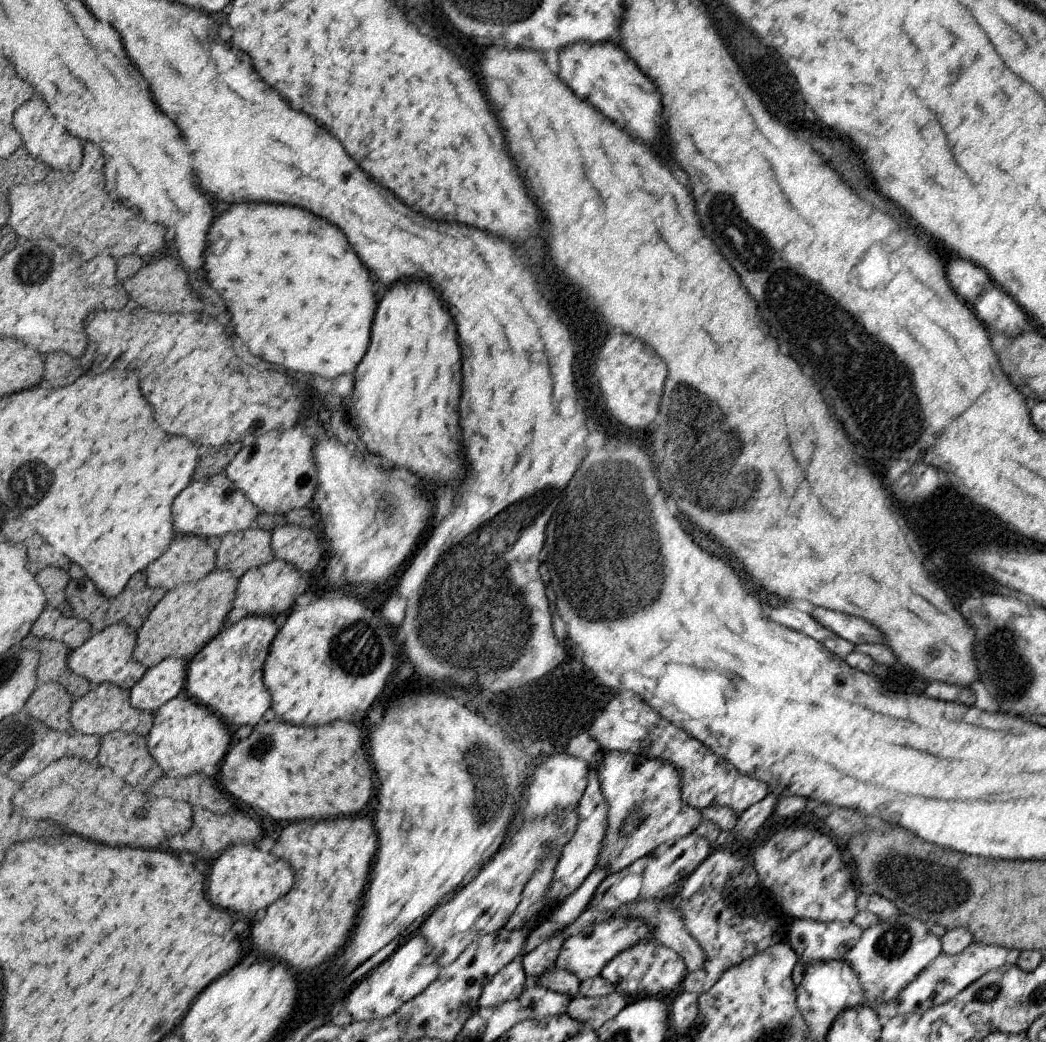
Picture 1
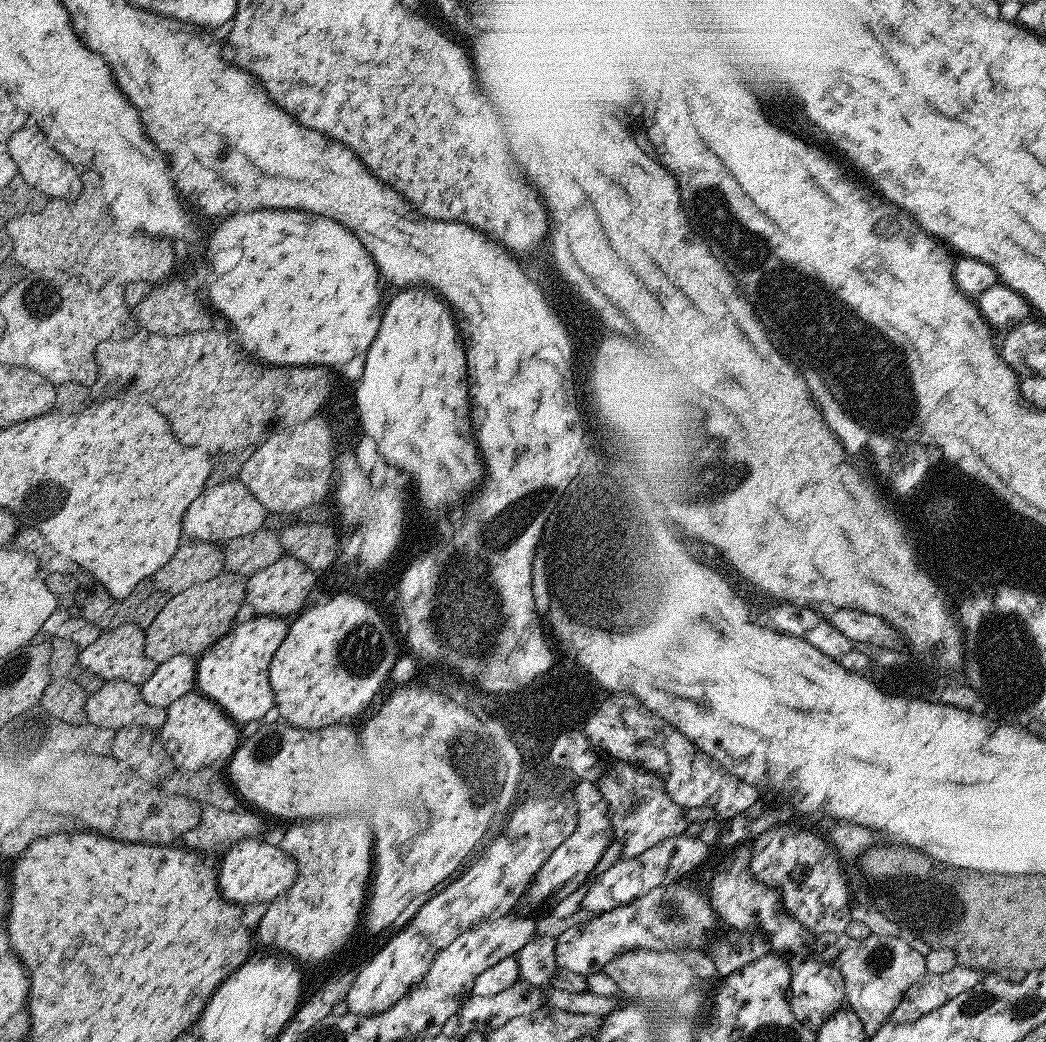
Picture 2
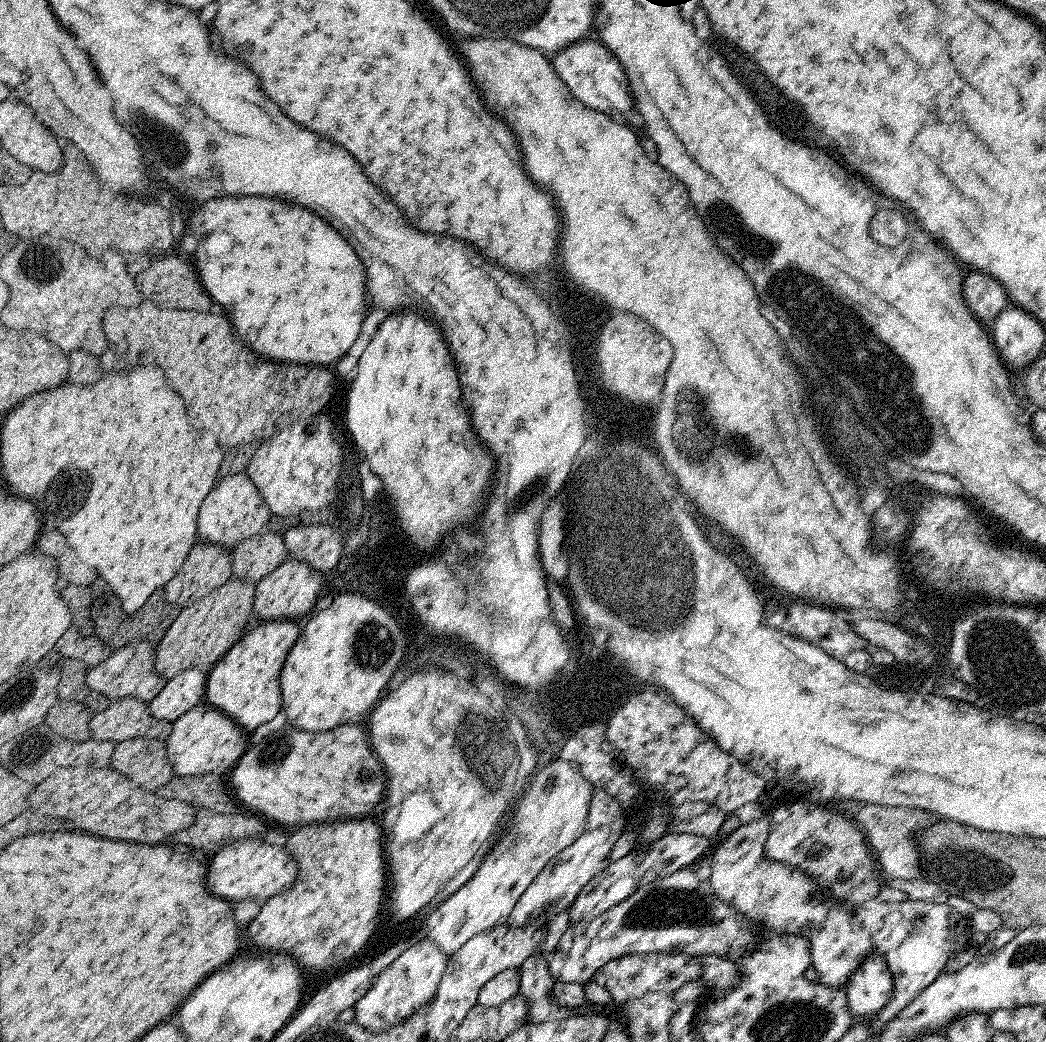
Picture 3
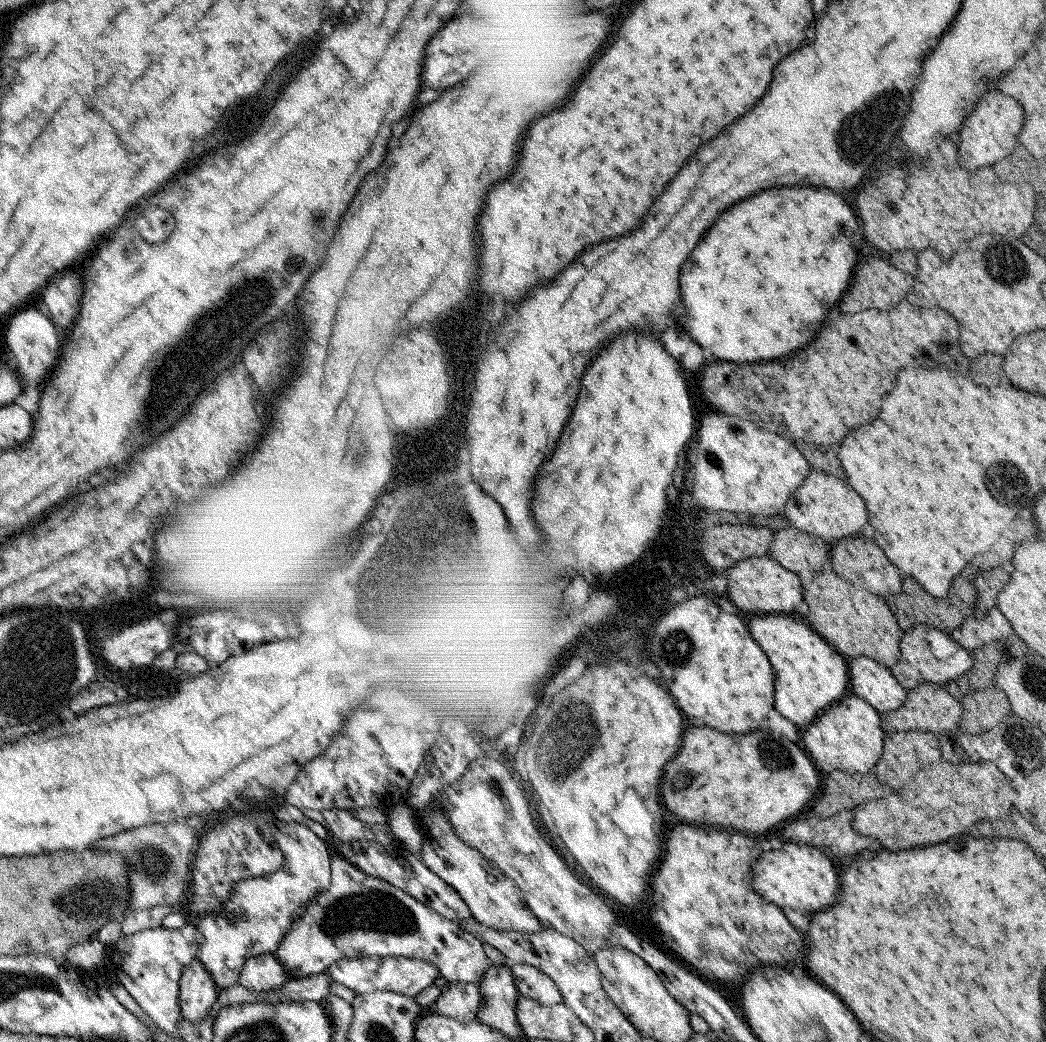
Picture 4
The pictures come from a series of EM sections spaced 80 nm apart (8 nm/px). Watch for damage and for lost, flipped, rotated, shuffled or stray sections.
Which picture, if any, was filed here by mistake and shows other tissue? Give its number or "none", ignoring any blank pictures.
none

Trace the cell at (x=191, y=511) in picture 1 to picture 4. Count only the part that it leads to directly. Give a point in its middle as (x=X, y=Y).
(x=823, y=506)

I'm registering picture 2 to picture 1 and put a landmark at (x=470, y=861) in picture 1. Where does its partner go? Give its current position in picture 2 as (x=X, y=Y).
(x=460, y=856)

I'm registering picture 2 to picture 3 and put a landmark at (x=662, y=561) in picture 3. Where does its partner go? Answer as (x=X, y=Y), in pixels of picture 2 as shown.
(x=640, y=578)

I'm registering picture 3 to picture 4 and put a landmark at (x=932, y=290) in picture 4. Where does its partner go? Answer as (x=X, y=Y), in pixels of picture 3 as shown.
(x=121, y=288)

